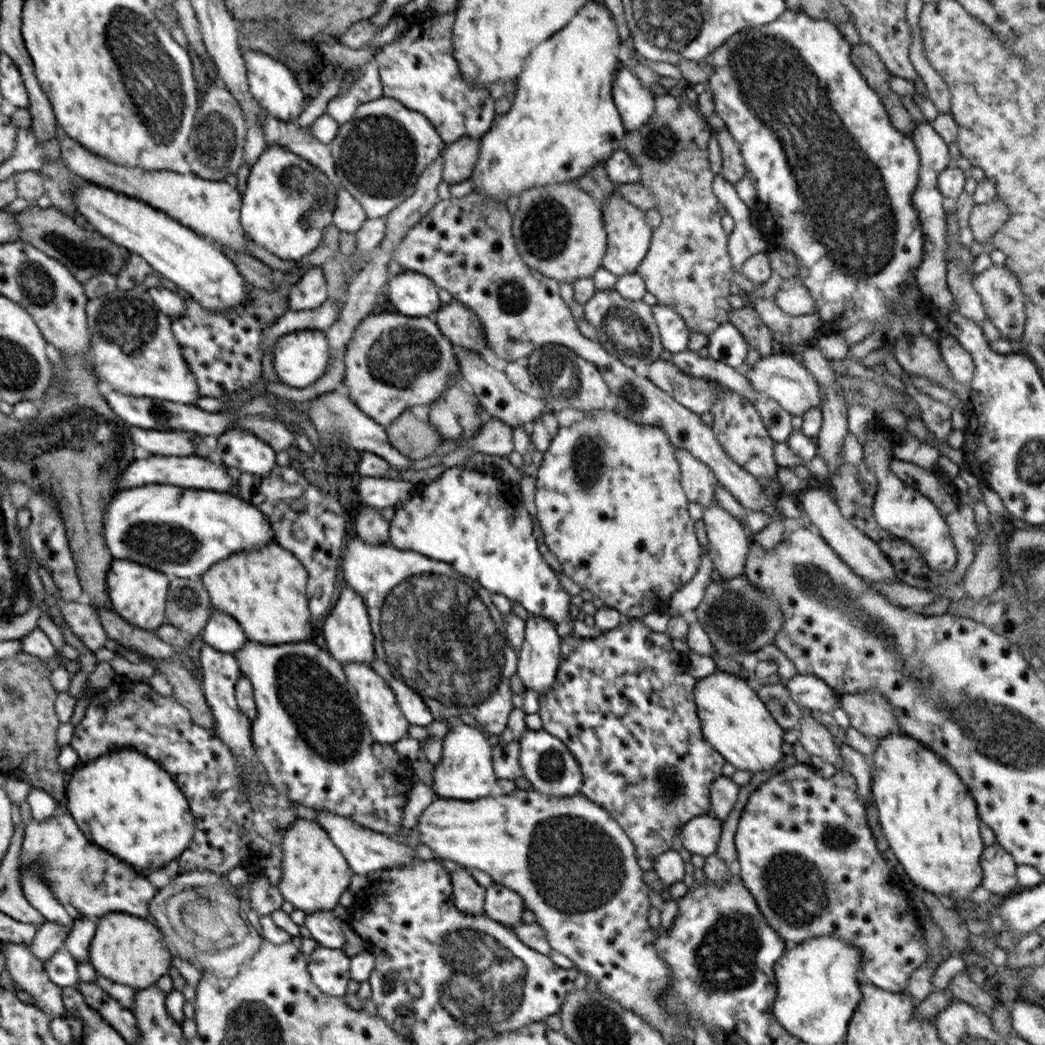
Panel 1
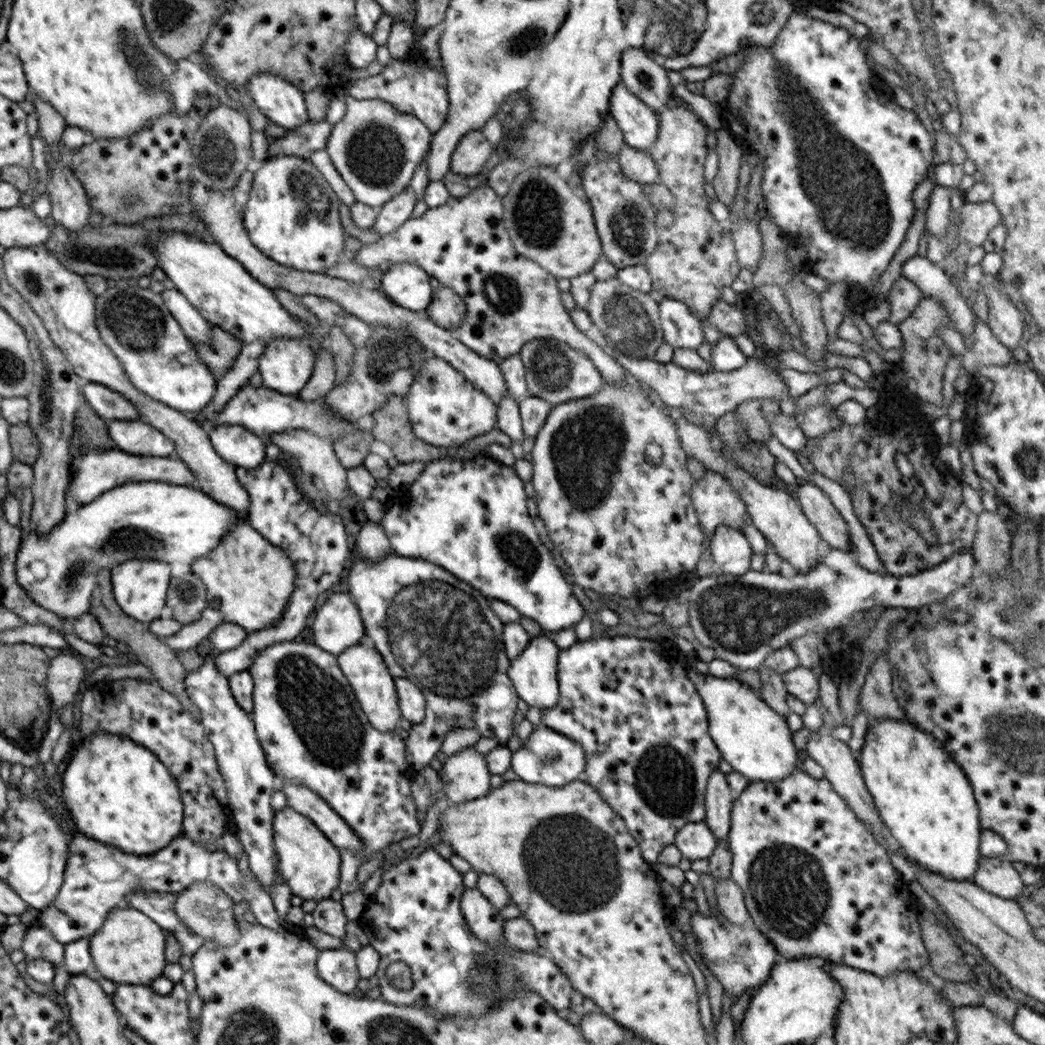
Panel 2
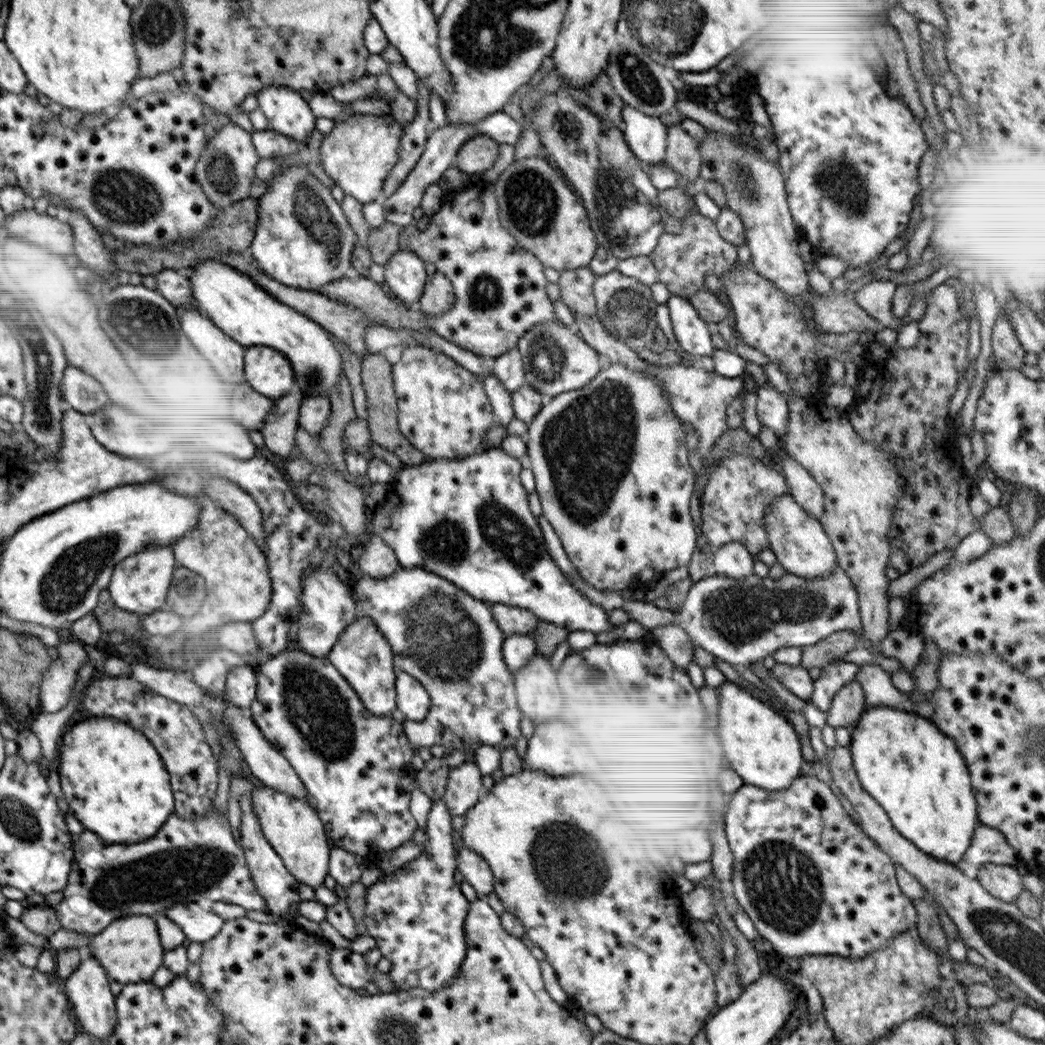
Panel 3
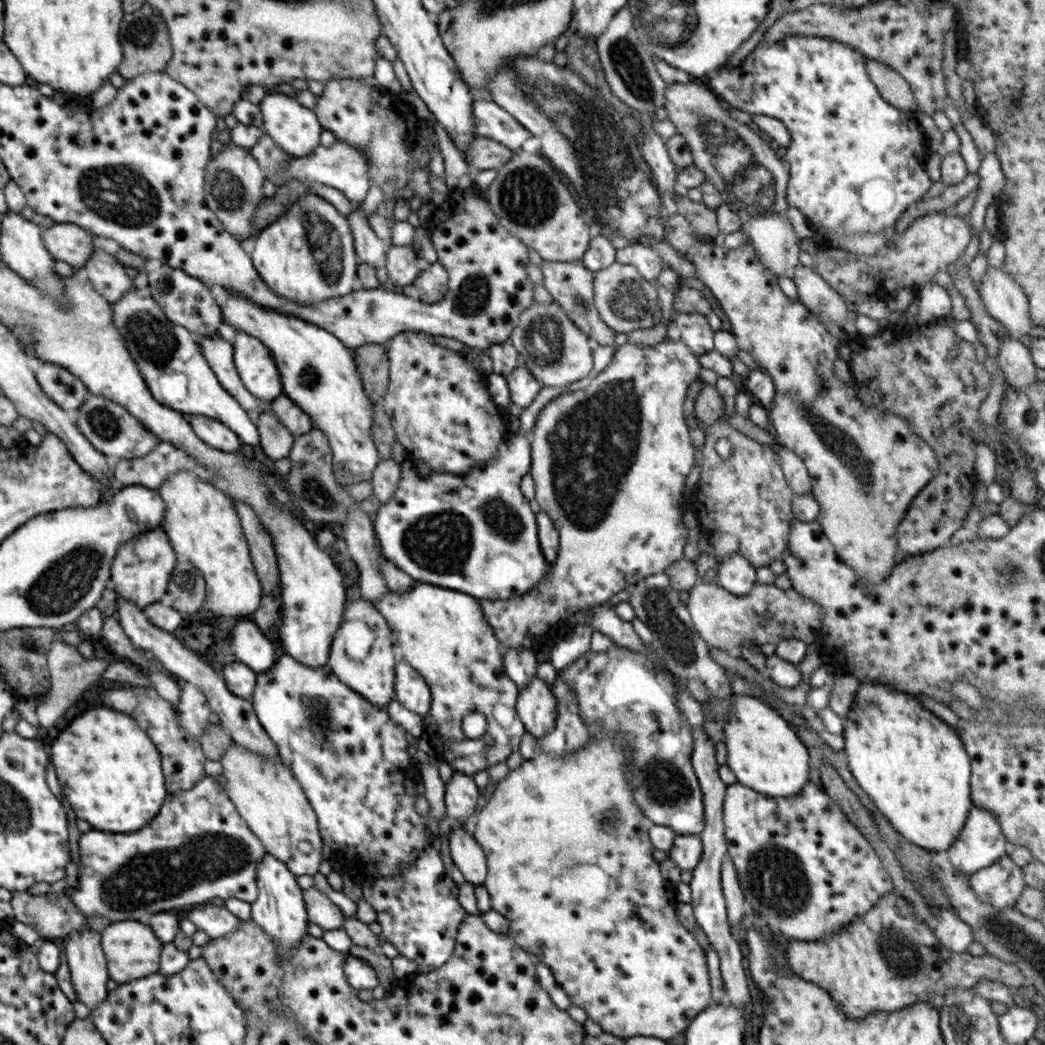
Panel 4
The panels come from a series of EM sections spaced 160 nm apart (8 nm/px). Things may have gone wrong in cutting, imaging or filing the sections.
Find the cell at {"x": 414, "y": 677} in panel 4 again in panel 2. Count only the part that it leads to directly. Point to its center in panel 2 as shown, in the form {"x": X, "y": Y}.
{"x": 411, "y": 702}

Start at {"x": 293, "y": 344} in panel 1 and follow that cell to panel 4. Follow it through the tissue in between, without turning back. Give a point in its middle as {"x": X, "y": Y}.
{"x": 258, "y": 369}

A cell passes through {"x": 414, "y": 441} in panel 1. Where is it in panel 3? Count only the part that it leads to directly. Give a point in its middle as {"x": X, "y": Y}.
{"x": 377, "y": 374}

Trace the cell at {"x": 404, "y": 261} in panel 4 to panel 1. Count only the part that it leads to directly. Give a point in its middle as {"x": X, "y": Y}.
{"x": 412, "y": 294}

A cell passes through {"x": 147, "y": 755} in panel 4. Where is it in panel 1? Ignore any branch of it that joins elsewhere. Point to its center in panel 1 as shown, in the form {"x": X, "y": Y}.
{"x": 124, "y": 802}

